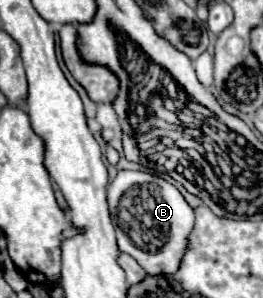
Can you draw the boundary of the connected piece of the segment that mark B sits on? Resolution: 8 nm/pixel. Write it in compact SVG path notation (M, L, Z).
M118 171L108 187L108 205L122 253L132 255L148 275L172 275L178 271L188 251L194 211L172 183L144 171Z

